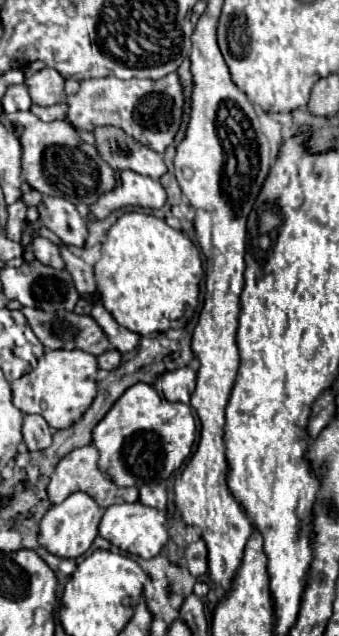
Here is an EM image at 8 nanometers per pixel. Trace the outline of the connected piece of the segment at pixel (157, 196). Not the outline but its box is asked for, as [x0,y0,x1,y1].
[89,170,167,220]

